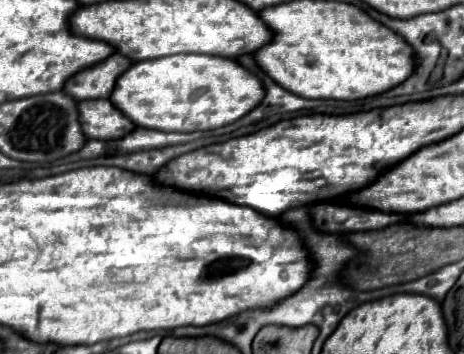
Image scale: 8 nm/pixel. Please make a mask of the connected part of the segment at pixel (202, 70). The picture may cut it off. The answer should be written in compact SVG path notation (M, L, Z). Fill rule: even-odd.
M175 54L135 62L117 78L109 100L135 126L163 132L195 132L215 130L239 120L263 100L263 94L259 78L231 58Z

